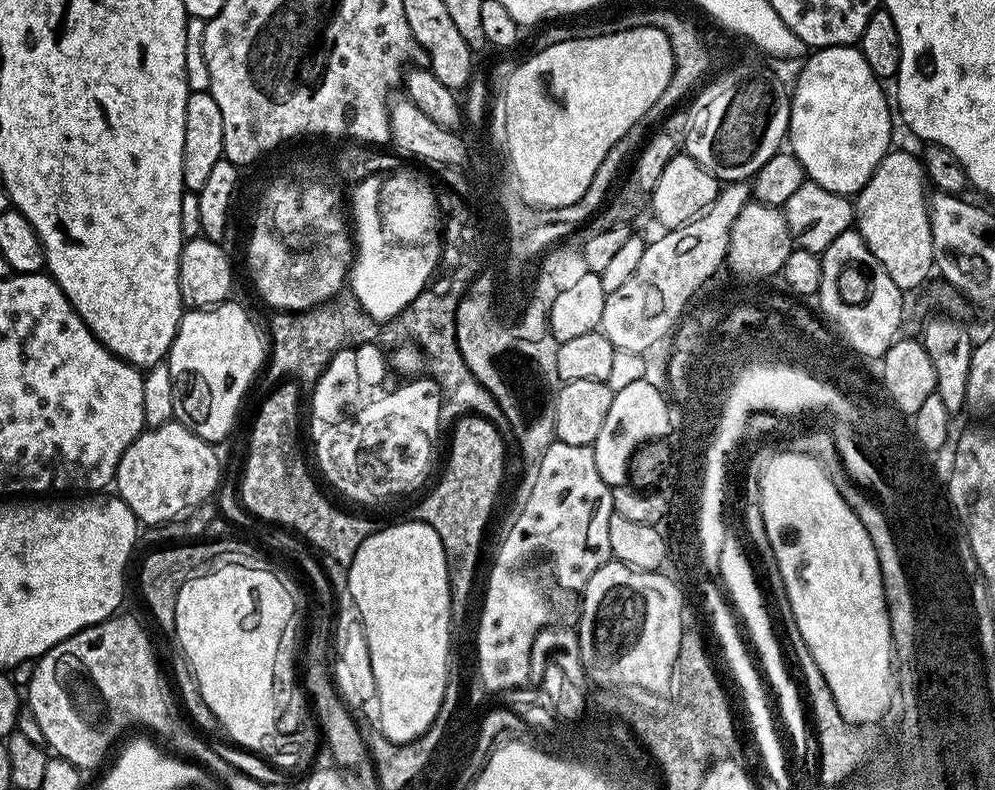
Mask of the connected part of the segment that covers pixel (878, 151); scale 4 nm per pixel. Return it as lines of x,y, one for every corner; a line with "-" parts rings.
839,44
833,48
815,49
811,55
803,61
804,69
796,80
796,89
793,87
790,92
792,109
786,140
790,151
798,158
798,162
802,162
807,179
840,196
852,198
857,192
861,192
866,182
870,182
878,162
882,162
882,158
893,147
894,112
890,107
889,97
887,100
880,89
883,88
881,81
876,79
870,66
866,66
866,58
859,47

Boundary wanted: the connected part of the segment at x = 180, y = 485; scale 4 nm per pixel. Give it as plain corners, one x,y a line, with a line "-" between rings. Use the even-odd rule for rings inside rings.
175,422
149,427
122,454
116,467
115,491
141,525
177,519
203,500
212,500
221,487
220,460
212,448
209,441

